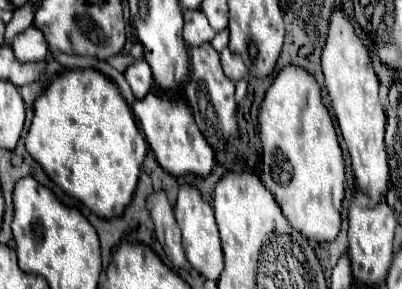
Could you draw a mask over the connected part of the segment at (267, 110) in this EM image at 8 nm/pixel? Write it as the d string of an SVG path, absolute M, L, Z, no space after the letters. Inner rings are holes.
M284 67L266 91L258 121L262 141L262 181L276 197L286 221L308 241L332 241L340 231L344 159L316 79L302 67Z

